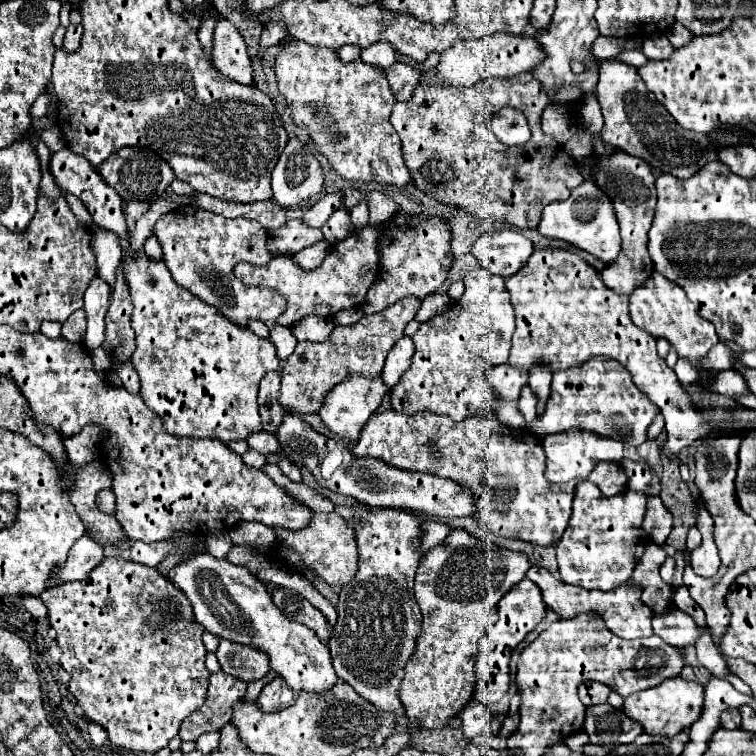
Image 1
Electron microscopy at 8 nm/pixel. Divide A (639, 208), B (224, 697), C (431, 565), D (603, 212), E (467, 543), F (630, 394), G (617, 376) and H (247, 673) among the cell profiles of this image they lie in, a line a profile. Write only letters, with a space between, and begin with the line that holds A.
A
B
C E
D
F G
H

